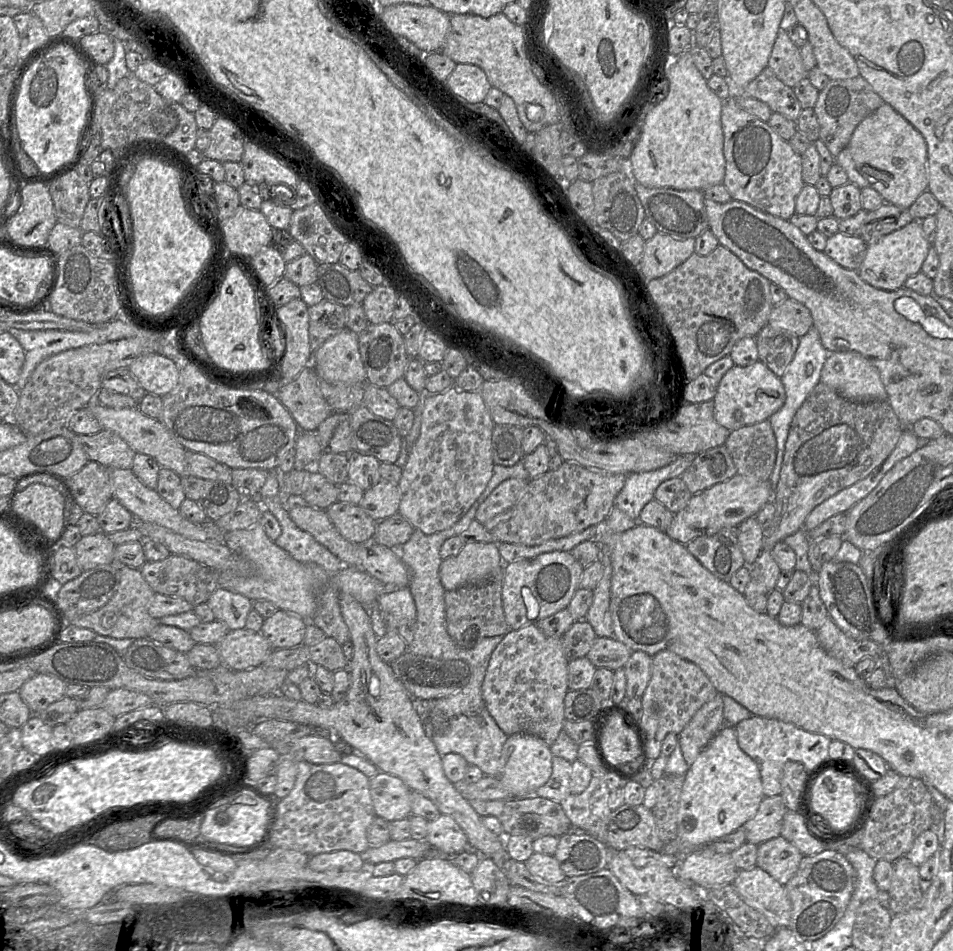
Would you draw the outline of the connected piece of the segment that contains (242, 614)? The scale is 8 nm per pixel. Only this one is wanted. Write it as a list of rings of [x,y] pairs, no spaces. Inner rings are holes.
[[[218,587],[207,600],[216,620],[225,623],[230,630],[245,627],[253,601],[229,589]]]

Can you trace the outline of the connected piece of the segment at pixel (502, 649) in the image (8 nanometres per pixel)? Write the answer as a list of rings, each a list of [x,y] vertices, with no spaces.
[[[536,624],[510,630],[491,654],[482,684],[486,707],[497,725],[508,736],[524,733],[542,739],[551,746],[563,729],[564,698],[568,688],[568,663],[564,655],[561,637],[547,637]]]

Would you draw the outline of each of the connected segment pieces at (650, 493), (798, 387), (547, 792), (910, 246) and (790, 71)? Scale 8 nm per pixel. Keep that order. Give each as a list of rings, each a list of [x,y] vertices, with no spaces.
[[[678,455],[668,465],[647,472],[630,473],[614,500],[614,507],[638,521],[643,507],[654,499],[657,487],[664,481],[680,477],[691,465],[696,455]]]
[[[812,327],[804,336],[800,337],[799,345],[794,357],[786,368],[785,373],[780,378],[785,389],[785,402],[783,406],[768,419],[772,426],[777,446],[775,465],[769,478],[770,483],[774,487],[774,491],[780,477],[790,423],[806,397],[820,382],[821,371],[829,354],[830,352],[824,348],[821,343],[818,330],[815,327]]]
[[[553,755],[552,774],[549,780],[539,787],[534,794],[560,803],[571,794],[571,772],[572,762]]]
[[[913,220],[873,243],[868,243],[865,258],[857,270],[858,275],[875,288],[894,291],[904,286],[905,281],[921,271],[931,243],[924,236],[921,222]]]
[[[779,29],[768,60],[768,67],[785,85],[793,88],[808,76],[800,49],[794,45],[787,31]]]

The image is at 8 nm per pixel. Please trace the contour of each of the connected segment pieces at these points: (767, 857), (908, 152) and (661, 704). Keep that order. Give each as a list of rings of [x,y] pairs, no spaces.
[[[784,837],[758,845],[756,866],[785,886],[798,870],[803,854]]]
[[[883,103],[858,124],[847,146],[835,158],[835,163],[845,170],[849,182],[860,189],[875,189],[884,199],[884,203],[909,209],[918,196],[928,190],[926,141],[888,103]]]
[[[663,650],[652,657],[652,674],[641,697],[643,728],[649,764],[661,755],[661,746],[669,733],[678,735],[693,715],[718,694],[706,674],[694,663]]]

